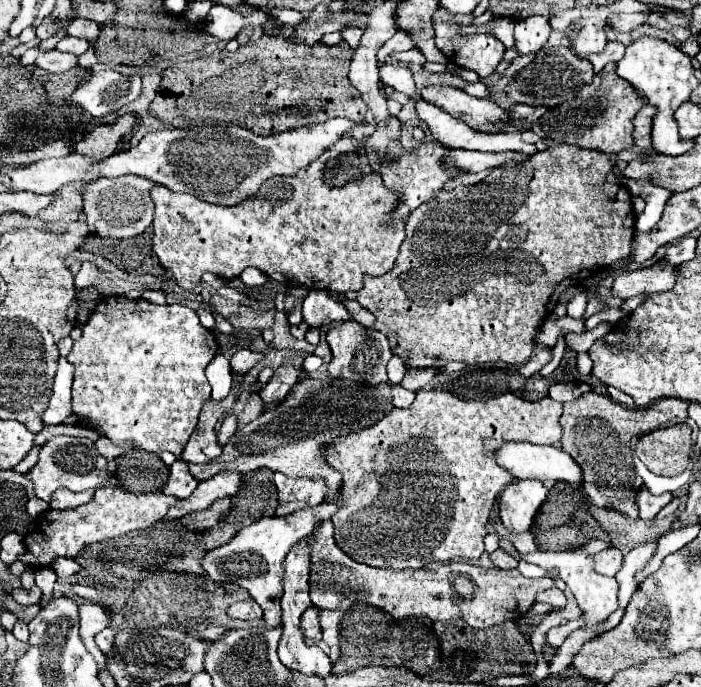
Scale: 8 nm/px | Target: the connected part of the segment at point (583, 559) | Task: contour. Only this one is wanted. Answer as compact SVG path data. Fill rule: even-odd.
M574 548L574 552L564 550L564 552L555 551L537 551L534 553L523 554L521 558L529 563L536 564L547 571L558 570L558 576L568 584L572 590L580 610L586 616L586 626L604 622L614 610L616 610L616 594L618 594L618 582L616 578L606 578L602 574L596 574L594 570L594 558L586 552L578 552L580 548Z

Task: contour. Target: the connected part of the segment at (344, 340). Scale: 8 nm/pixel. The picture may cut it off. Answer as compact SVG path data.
M354 320L338 322L326 330L326 342L332 350L332 362L328 366L328 372L332 378L342 380L356 380L366 384L380 384L386 382L386 364L392 358L390 342L388 338L378 330L366 330L362 324Z

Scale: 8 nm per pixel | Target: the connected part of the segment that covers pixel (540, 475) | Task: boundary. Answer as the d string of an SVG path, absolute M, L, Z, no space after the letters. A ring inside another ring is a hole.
M506 442L498 446L498 450L494 450L492 458L496 460L498 466L502 466L504 470L510 470L514 478L530 478L530 480L542 480L542 482L548 482L548 480L568 482L572 488L582 490L582 468L562 448L538 446L530 442Z

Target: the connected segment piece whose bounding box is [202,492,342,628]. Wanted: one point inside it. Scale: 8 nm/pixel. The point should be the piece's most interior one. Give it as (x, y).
(253, 560)

